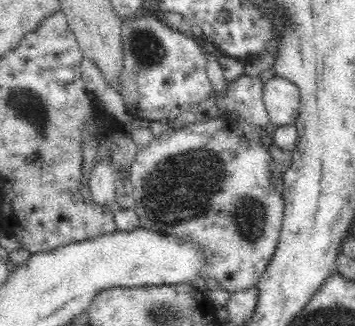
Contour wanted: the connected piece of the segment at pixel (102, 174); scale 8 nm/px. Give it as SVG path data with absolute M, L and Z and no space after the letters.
M110 159L94 161L94 167L88 180L88 189L98 205L109 205L116 199L116 173Z

